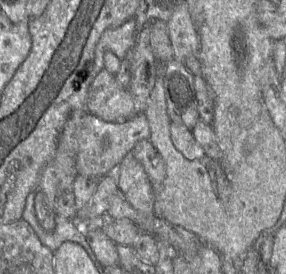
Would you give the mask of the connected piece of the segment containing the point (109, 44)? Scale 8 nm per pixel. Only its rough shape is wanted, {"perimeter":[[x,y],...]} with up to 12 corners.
{"perimeter":[[134,18],[106,29],[95,47],[93,77],[111,51],[122,61],[134,47]]}

